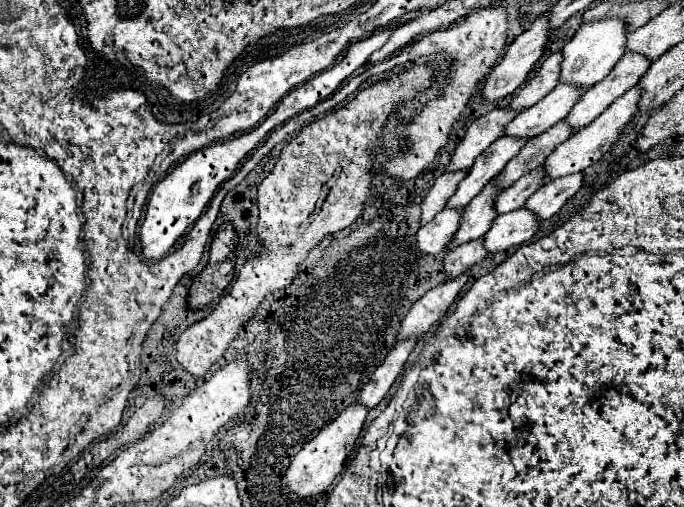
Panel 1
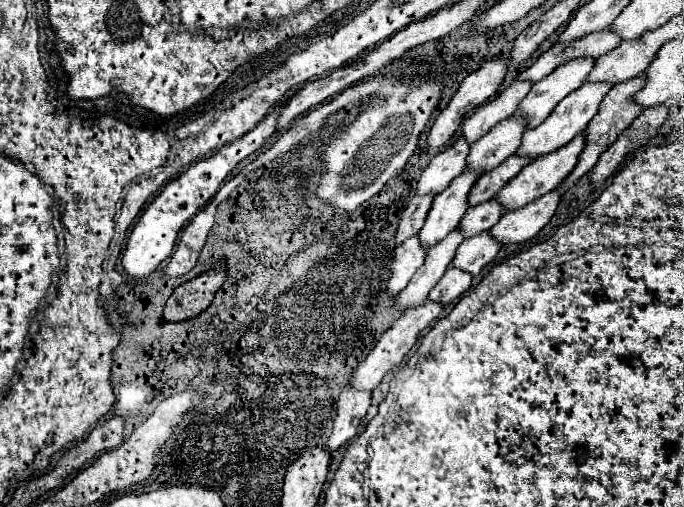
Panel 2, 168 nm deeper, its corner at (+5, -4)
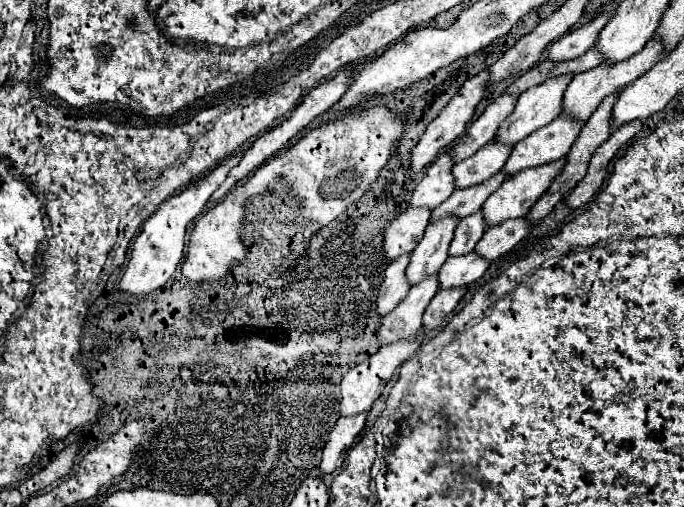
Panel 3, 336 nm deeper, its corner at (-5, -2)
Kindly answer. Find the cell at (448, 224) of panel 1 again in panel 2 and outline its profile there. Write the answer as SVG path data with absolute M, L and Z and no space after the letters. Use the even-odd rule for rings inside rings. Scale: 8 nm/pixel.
M408 237L408 241L404 241L400 247L396 247L394 253L394 263L392 263L392 277L388 281L388 293L390 295L398 295L408 281L412 279L412 275L416 273L416 269L424 263L428 249L424 249L424 245L420 245L420 237Z

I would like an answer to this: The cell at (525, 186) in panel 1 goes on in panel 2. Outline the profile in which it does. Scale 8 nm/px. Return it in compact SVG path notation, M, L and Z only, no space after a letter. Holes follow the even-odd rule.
M490 199L486 203L470 207L460 221L464 237L472 237L472 235L478 235L482 231L492 229L492 225L496 225L496 221L504 213L506 213L504 205L500 205L500 201L496 201L496 199Z

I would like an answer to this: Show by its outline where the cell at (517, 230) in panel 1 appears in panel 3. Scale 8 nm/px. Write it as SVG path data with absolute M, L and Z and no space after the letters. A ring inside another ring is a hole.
M474 251L462 257L448 257L446 263L438 271L438 283L440 289L456 289L466 287L474 281L478 281L484 271L488 269L490 261L476 255Z

